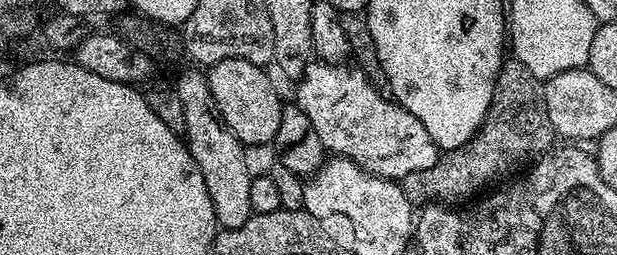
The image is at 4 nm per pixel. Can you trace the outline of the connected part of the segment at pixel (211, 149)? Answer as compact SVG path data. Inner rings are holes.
M195 67L190 68L173 82L177 99L181 99L181 107L185 110L185 123L181 133L188 151L201 171L201 179L205 179L205 191L209 191L209 199L213 199L216 226L220 230L241 227L241 223L253 216L249 203L249 183L253 170L247 166L247 157L243 154L246 153L244 145L219 118L217 103L213 103L213 91L209 91L206 72Z

